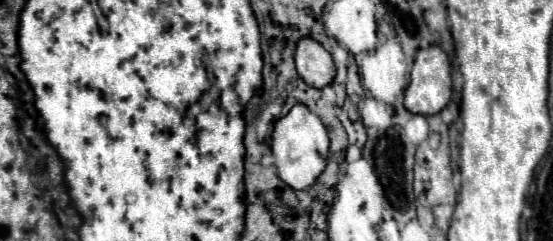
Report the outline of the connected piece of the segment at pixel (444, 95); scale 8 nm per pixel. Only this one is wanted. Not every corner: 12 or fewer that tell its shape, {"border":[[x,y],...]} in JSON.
{"border":[[440,46],[418,50],[404,106],[438,114],[452,96]]}

